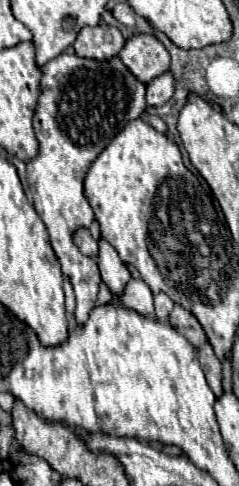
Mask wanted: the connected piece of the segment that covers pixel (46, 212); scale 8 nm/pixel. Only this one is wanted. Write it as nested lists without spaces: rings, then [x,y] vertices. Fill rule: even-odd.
[[[60,53],[42,69],[42,93],[34,115],[34,131],[40,141],[40,153],[26,165],[26,181],[32,191],[34,209],[50,233],[62,273],[68,275],[74,285],[76,323],[84,325],[96,303],[100,273],[96,261],[82,255],[72,241],[74,229],[90,227],[94,221],[82,183],[98,153],[106,149],[106,145],[126,127],[128,121],[138,119],[144,113],[146,85],[128,71],[120,57],[96,61]]]

